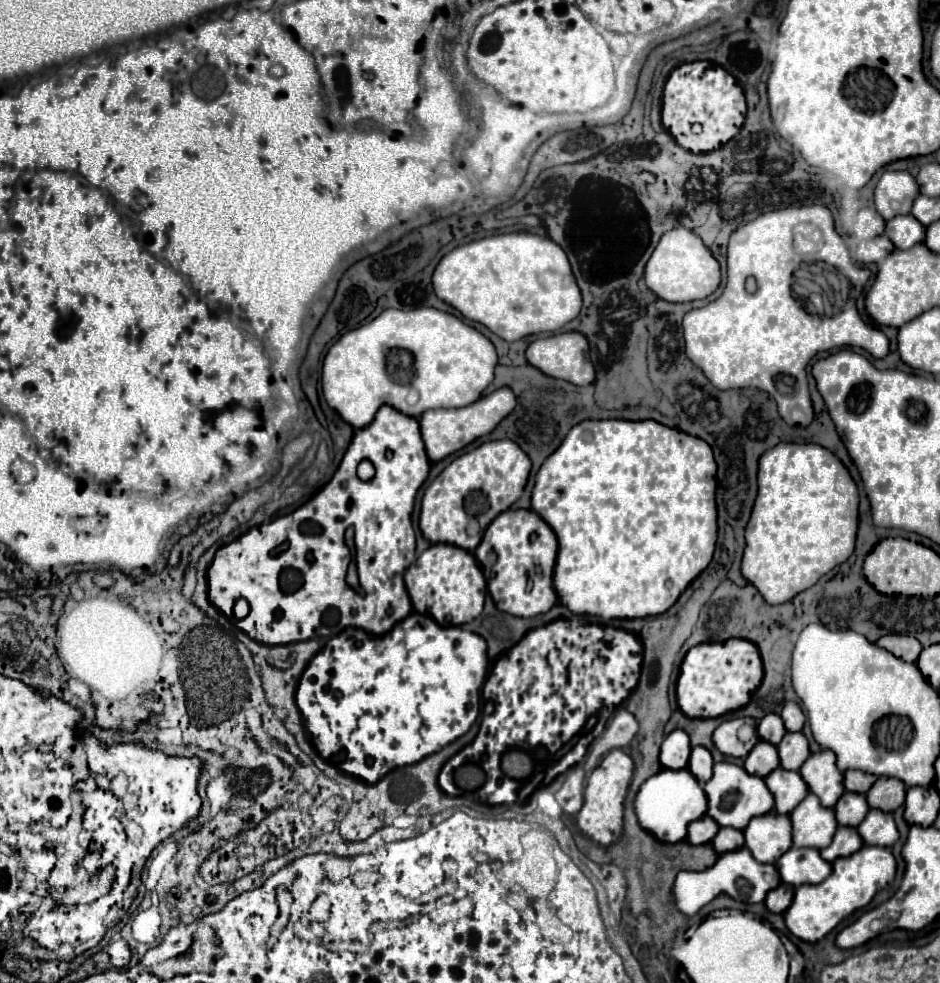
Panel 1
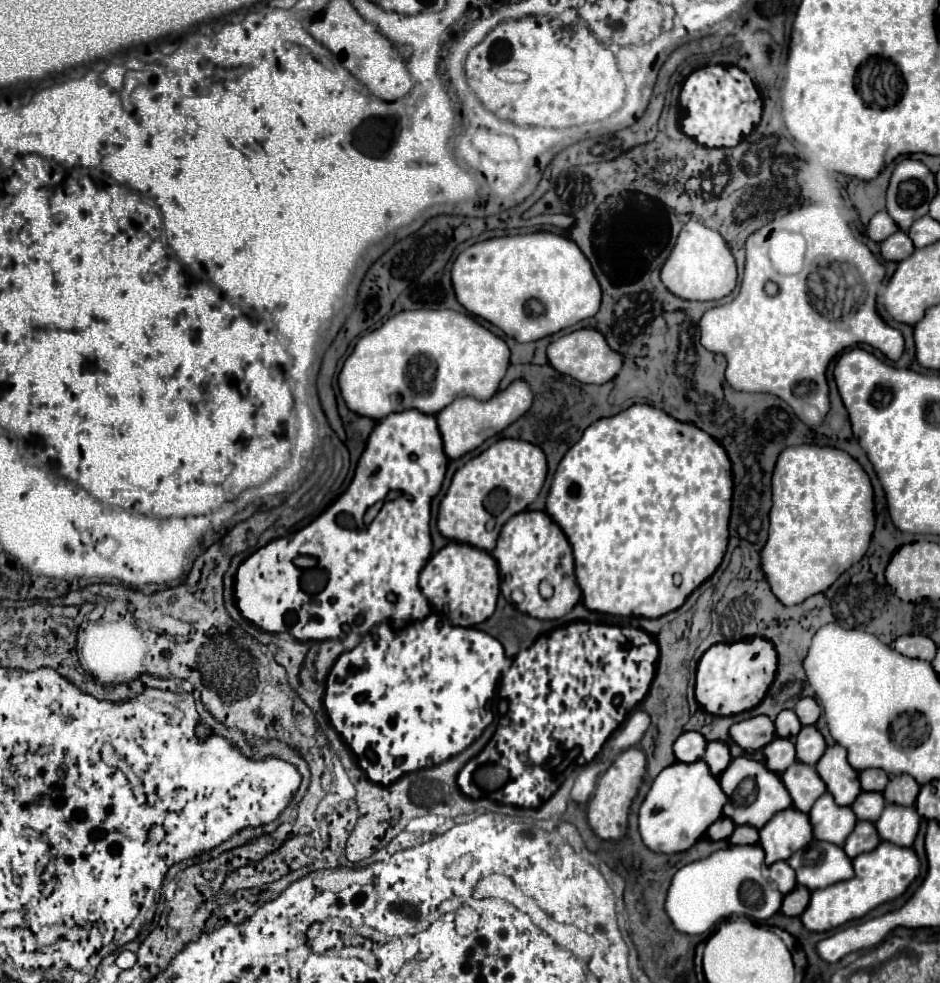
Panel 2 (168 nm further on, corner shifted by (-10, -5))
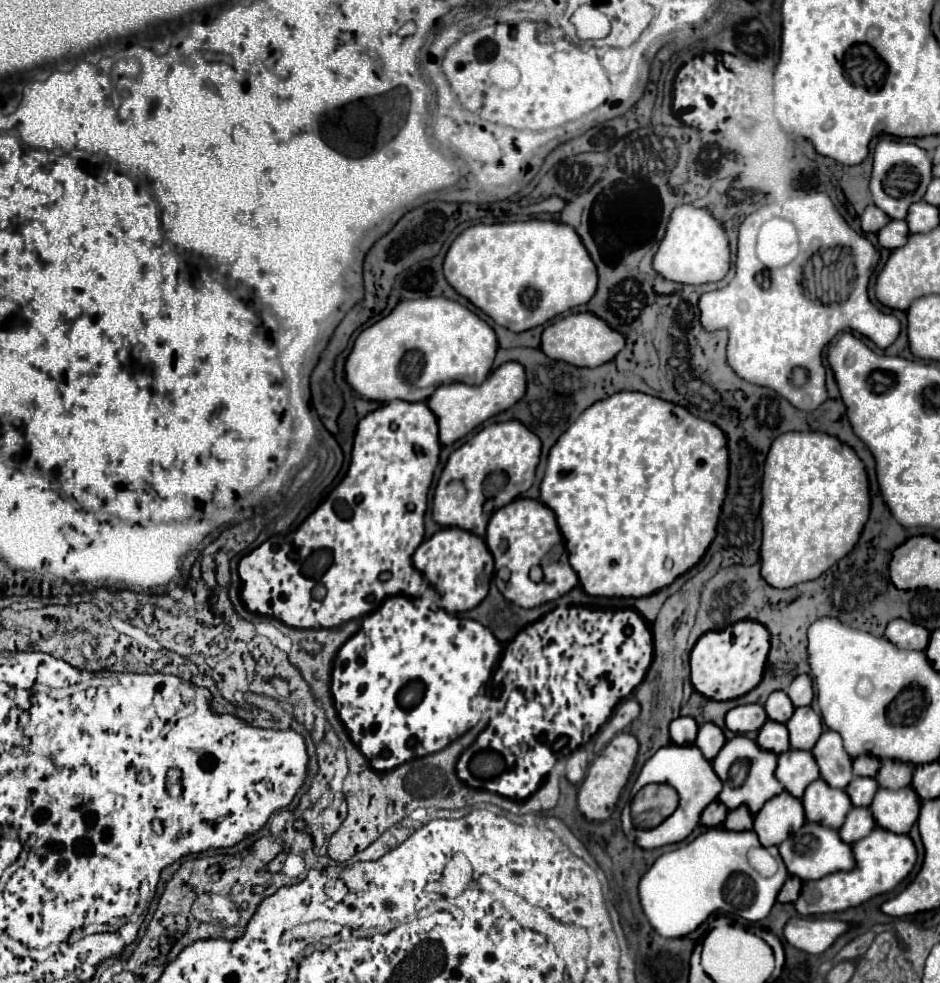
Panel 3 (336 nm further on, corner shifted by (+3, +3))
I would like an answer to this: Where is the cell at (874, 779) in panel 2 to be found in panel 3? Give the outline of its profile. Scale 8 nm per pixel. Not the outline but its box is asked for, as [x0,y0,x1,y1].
[853,755,879,777]

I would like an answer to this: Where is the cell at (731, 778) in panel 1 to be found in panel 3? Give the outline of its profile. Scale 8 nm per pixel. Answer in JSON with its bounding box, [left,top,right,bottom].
[711,735,783,815]

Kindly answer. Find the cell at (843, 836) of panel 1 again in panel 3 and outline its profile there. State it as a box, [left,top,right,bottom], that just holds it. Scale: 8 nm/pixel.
[839,807,875,843]

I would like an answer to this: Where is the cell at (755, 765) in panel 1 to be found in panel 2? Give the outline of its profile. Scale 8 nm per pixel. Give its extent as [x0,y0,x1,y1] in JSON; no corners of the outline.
[764,737,796,773]

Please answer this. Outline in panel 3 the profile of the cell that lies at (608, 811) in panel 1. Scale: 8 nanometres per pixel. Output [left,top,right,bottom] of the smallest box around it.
[579,733,639,821]

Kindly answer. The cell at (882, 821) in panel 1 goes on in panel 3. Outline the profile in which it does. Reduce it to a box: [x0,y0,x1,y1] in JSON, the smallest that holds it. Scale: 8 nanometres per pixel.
[869,787,919,833]

